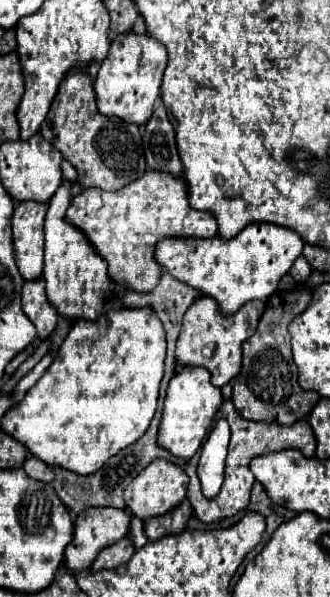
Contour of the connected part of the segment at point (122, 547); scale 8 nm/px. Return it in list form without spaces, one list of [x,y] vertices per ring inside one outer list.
[[[121,538],[113,546],[101,550],[101,554],[95,558],[91,570],[97,572],[97,570],[105,570],[105,568],[117,568],[117,566],[129,562],[133,552],[135,552],[135,546],[133,546],[131,538]]]

